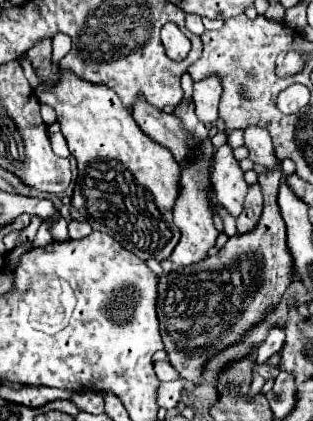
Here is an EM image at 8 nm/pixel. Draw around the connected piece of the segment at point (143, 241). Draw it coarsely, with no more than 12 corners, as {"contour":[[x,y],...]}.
{"contour":[[58,68],[34,94],[78,162],[70,204],[168,258],[180,166],[110,88]]}

